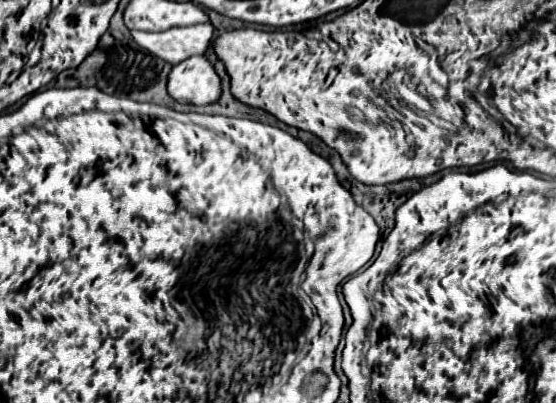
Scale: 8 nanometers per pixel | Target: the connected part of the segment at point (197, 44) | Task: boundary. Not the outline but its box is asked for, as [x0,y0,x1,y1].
[133,24,213,66]

